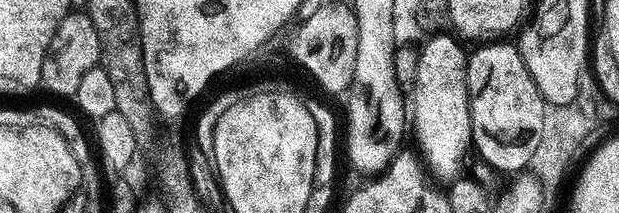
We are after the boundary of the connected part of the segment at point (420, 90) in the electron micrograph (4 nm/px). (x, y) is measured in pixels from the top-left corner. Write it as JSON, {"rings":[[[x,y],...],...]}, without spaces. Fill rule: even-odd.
{"rings":[[[436,33],[430,34],[421,51],[417,55],[417,65],[415,68],[415,79],[417,84],[413,87],[413,101],[411,97],[411,127],[417,130],[417,139],[421,142],[421,147],[425,150],[424,158],[429,158],[428,166],[438,171],[441,175],[458,174],[457,165],[461,161],[461,154],[473,142],[473,130],[471,129],[471,119],[469,117],[469,90],[467,89],[467,77],[465,76],[465,64],[467,62],[467,51],[460,47],[452,34]]]}

